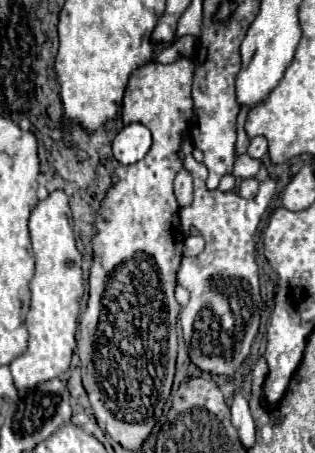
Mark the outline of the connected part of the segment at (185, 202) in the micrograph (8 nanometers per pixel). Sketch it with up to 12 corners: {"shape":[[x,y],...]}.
{"shape":[[182,168],[174,180],[180,208],[192,204],[192,176]]}

